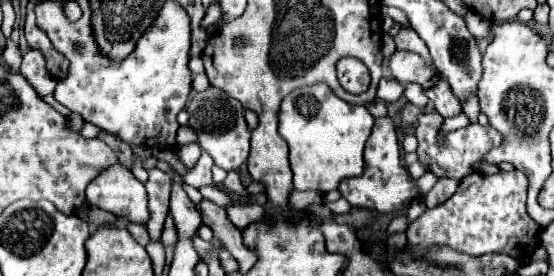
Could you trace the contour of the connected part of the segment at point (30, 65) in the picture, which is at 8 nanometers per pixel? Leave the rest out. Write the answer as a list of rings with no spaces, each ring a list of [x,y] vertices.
[[[30,49],[20,65],[20,73],[28,79],[28,83],[38,91],[40,97],[52,93],[52,87],[56,85],[56,81],[48,75],[48,69],[44,65],[44,57],[40,55],[40,51],[36,53],[36,49]]]

